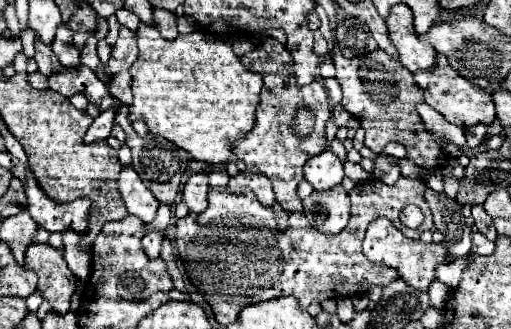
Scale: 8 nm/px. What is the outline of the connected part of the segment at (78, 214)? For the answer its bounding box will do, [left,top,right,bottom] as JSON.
[26,168,90,234]

